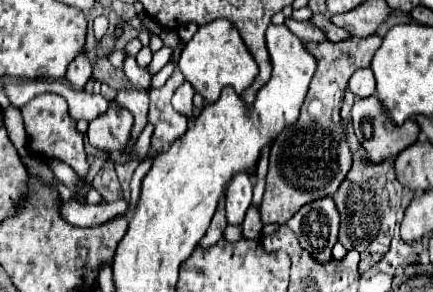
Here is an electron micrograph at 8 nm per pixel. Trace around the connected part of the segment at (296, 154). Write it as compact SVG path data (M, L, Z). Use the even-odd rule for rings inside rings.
M378 36L352 38L338 44L332 44L328 40L304 44L306 50L316 58L318 68L310 82L310 90L300 110L298 122L284 128L272 144L262 200L264 224L286 224L308 202L332 196L346 178L352 166L352 154L340 124L340 106L350 76L354 74L354 70L370 66L370 58L378 44ZM372 42L374 46L370 46Z

